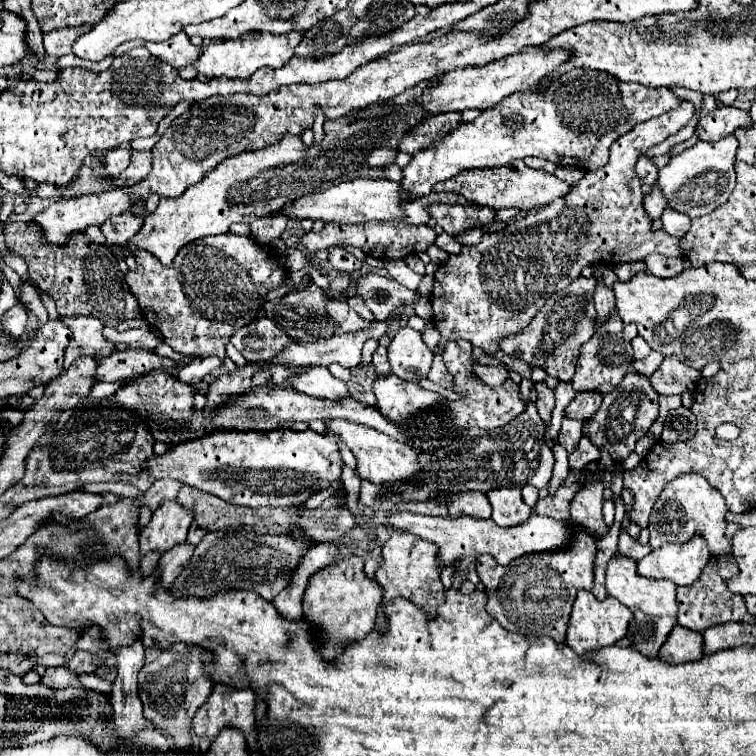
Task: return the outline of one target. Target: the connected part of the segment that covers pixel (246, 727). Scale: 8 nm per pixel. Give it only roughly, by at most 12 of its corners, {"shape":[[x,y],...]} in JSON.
{"shape":[[216,683],[196,711],[192,729],[214,739],[222,727],[240,727],[250,751],[256,693]]}

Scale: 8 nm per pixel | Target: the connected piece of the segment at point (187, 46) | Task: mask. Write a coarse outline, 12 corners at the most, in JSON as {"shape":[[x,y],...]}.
{"shape":[[176,33],[162,43],[144,47],[158,61],[176,69],[200,55],[188,35]]}

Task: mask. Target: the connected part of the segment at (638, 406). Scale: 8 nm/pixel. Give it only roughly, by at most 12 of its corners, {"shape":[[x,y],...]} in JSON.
{"shape":[[630,371],[584,427],[614,461],[656,421],[660,393]]}

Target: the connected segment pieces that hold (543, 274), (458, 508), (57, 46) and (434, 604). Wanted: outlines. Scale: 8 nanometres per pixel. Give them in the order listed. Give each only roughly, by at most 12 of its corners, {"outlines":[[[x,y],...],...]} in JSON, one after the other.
{"outlines":[[[680,99],[612,143],[568,199],[518,213],[434,275],[430,381],[468,339],[502,353],[586,265],[676,253],[634,165],[694,113]],[[468,491],[446,499],[450,517],[490,517],[484,493]],[[56,29],[44,33],[44,49],[50,57],[72,53],[72,45],[82,31]],[[410,533],[382,545],[376,571],[384,595],[376,631],[384,607],[404,597],[430,619],[446,591],[436,545]]]}

